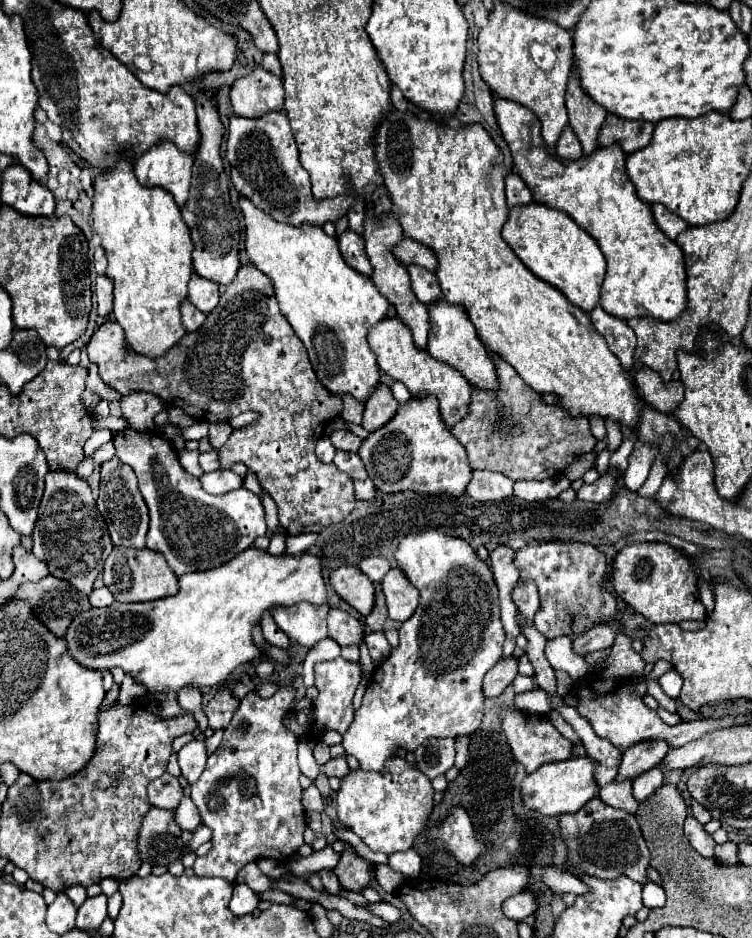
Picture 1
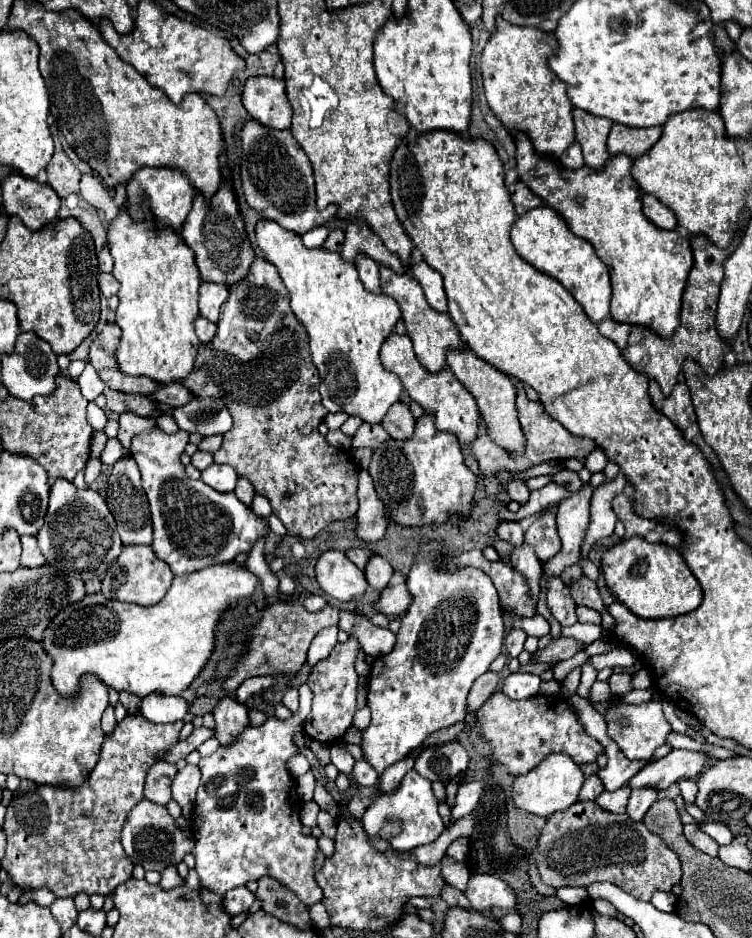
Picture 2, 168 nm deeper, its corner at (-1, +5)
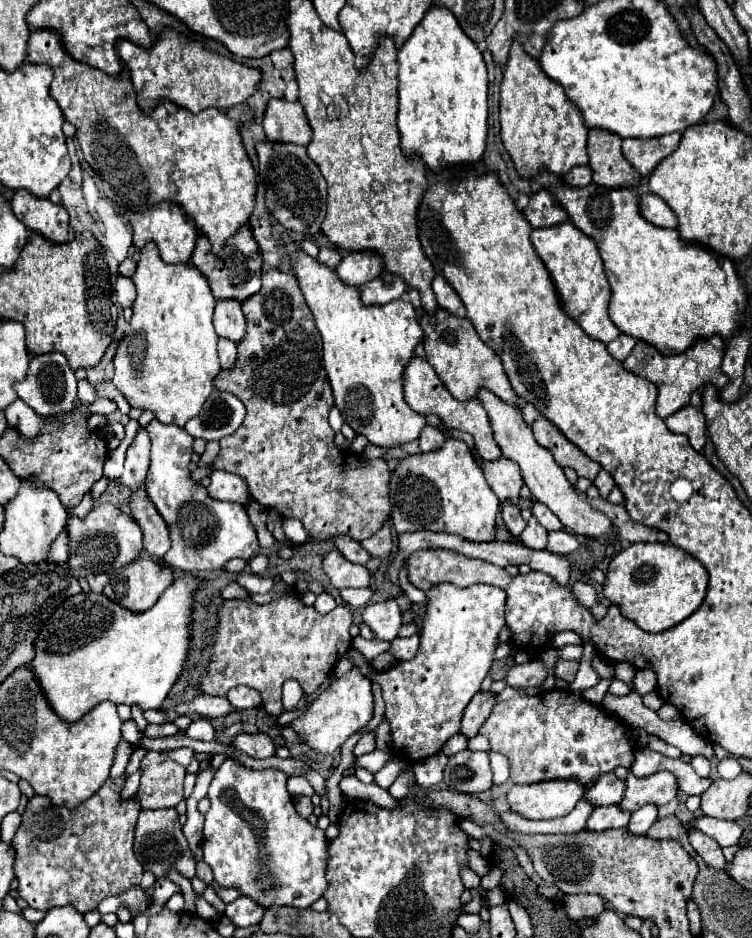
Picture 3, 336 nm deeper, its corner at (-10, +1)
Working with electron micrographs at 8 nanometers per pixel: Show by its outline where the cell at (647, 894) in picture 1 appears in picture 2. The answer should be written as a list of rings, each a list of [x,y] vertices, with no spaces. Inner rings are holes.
[[[655,892],[651,898],[651,904],[657,906],[663,912],[675,912],[677,906],[677,896],[669,894],[669,892]]]

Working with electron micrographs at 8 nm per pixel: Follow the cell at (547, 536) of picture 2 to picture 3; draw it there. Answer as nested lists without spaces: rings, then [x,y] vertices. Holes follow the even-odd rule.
[[[556,530],[556,532],[548,534],[548,546],[546,546],[546,550],[554,552],[554,554],[568,554],[568,552],[574,552],[576,548],[578,548],[578,540],[570,538],[566,532]]]

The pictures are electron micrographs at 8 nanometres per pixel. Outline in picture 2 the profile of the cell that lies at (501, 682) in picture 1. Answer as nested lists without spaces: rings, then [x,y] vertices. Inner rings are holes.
[[[485,672],[483,676],[479,676],[469,690],[467,698],[469,712],[475,712],[493,692],[497,692],[497,688],[499,688],[499,676],[495,672]]]

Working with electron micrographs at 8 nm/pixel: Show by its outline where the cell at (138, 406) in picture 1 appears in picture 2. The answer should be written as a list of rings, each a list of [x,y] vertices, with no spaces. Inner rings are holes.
[[[123,412],[119,416],[119,434],[117,434],[117,440],[121,442],[123,446],[123,458],[129,458],[129,446],[131,446],[131,438],[139,432],[145,432],[149,428],[153,428],[153,420],[149,418],[141,418],[141,416],[135,416],[131,412]]]

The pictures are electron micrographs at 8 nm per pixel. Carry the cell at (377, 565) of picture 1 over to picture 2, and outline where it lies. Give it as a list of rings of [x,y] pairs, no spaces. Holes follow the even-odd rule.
[[[353,548],[353,550],[347,550],[345,554],[347,554],[347,558],[349,558],[355,566],[359,566],[359,568],[363,570],[365,564],[367,564],[367,560],[369,560],[369,556],[371,556],[371,550],[367,550],[367,548]]]

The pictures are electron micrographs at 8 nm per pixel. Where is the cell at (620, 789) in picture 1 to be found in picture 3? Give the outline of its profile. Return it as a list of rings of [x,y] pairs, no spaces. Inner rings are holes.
[[[618,804],[612,806],[598,806],[592,816],[588,818],[586,828],[588,830],[606,830],[606,828],[622,828],[626,822],[630,822],[632,812],[622,810]]]

